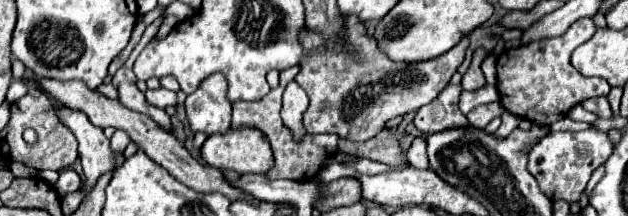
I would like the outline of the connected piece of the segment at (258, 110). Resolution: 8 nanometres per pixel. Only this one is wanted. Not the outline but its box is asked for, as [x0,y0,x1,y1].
[232,66,338,181]

